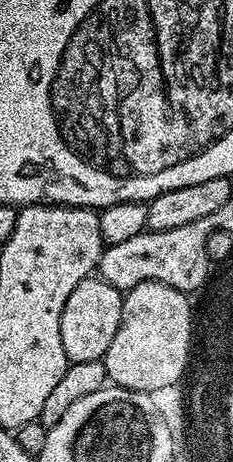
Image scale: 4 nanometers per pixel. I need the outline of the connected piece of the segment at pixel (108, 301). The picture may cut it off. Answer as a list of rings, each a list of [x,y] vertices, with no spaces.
[[[101,277],[80,281],[80,285],[72,289],[72,297],[68,297],[60,317],[60,341],[64,341],[64,353],[70,363],[105,360],[108,345],[112,345],[112,337],[116,337],[120,325],[123,298],[123,292],[108,285]]]

